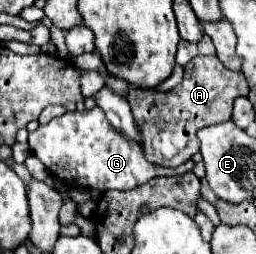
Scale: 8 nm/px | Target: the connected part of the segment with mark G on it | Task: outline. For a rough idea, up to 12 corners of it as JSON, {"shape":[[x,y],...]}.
{"shape":[[103,109],[67,111],[29,133],[67,187],[119,191],[191,171],[149,163]]}

